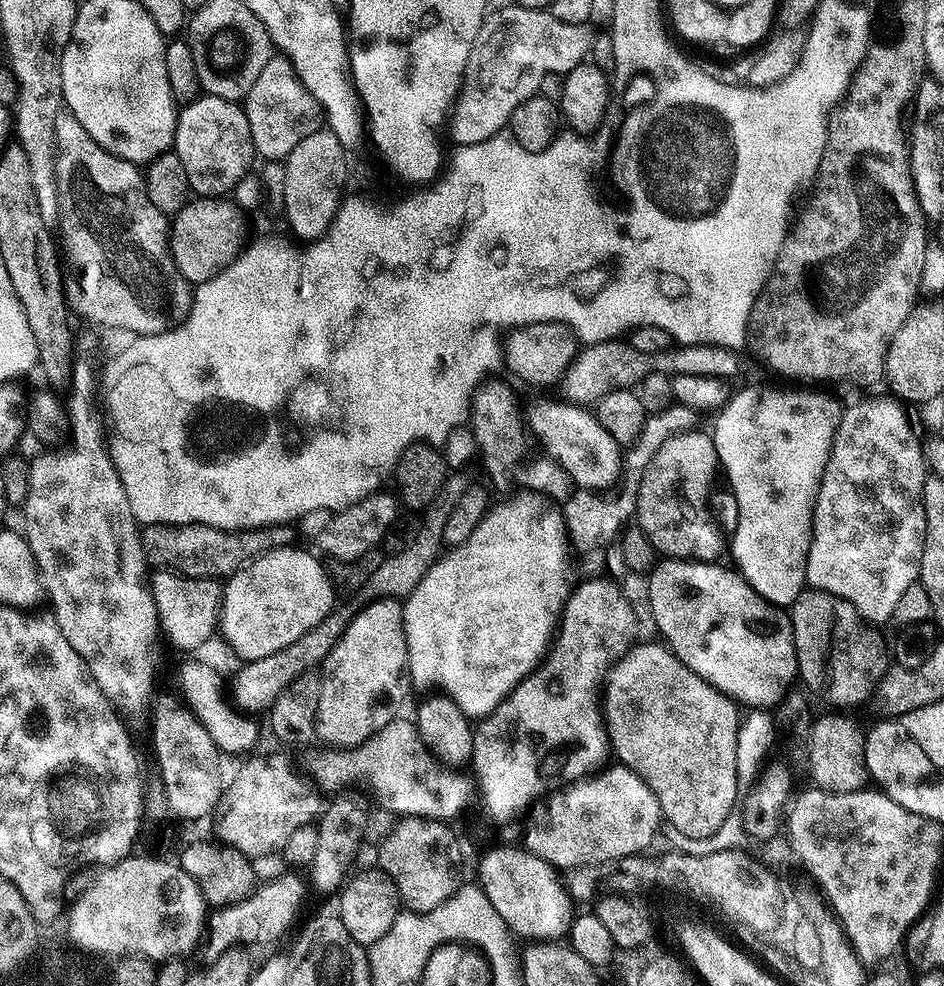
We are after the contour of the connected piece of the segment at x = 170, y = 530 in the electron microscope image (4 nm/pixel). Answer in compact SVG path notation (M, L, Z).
M186 522L183 524L150 524L142 532L142 542L147 563L156 568L177 571L180 575L190 577L227 578L239 568L245 568L252 560L258 559L275 548L286 548L293 543L296 532L291 523L267 524L265 528L247 528L241 532L227 532L221 528L211 528L203 522Z

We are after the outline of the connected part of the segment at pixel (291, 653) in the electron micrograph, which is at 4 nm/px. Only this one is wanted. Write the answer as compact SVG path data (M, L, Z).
M337 607L316 629L307 632L298 642L286 646L286 650L278 650L278 654L270 654L266 658L247 661L240 666L244 668L238 669L236 677L232 680L231 699L248 714L260 711L263 713L265 710L271 709L278 694L282 694L282 690L286 690L286 686L290 686L290 682L294 682L294 678L298 678L303 672L313 671L317 666L323 665L324 659L328 657L333 646L340 641L340 635L343 634L344 628L353 615L353 609Z

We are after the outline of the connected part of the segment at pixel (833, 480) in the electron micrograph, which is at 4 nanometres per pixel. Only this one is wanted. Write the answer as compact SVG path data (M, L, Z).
M887 399L866 400L849 408L847 405L841 411L830 458L812 506L812 540L806 545L804 561L808 588L817 588L850 602L860 617L873 626L887 625L903 592L919 581L926 538L926 514L921 500L926 479L924 447L900 409L903 407L895 399Z

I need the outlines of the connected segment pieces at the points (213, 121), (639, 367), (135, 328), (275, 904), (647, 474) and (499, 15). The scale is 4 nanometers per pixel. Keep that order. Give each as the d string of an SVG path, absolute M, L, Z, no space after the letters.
M201 94L179 109L176 117L176 139L174 141L176 157L186 170L189 189L200 198L224 198L235 193L238 182L249 175L248 168L254 161L254 149L250 138L250 122L243 107L235 100Z
M623 339L604 340L601 344L589 344L577 353L563 378L562 396L570 404L592 406L615 388L635 389L636 383L651 372L666 372L671 377L698 374L698 378L713 376L728 382L731 376L740 372L740 355L735 348L713 344L676 344L668 347L665 352L642 354L642 350L634 350L634 346Z
M61 110L58 118L54 122L54 134L56 135L56 177L58 178L58 198L60 199L60 223L59 229L64 230L64 240L72 254L73 260L80 267L80 288L82 294L80 300L84 303L84 312L96 324L105 324L108 328L125 328L126 331L132 332L136 336L153 336L168 332L171 328L178 327L188 313L192 311L192 302L194 299L193 289L187 280L184 280L172 261L172 254L168 251L168 233L170 231L169 217L165 216L154 202L150 202L150 194L146 194L144 185L144 172L129 160L118 158L113 152L107 152L86 130L82 130L82 122L74 118L72 113L67 110Z
M292 870L284 871L288 872L266 881L265 884L263 881L246 898L207 913L200 948L205 965L213 964L218 954L222 954L227 948L272 944L275 940L282 939L284 935L287 937L293 931L292 923L299 918L300 911L304 908L304 895L307 894L308 888L300 877L303 875Z
M685 430L664 445L654 454L654 458L648 463L639 484L635 485L636 510L634 513L635 523L650 538L657 553L661 557L673 560L702 560L716 562L721 559L720 551L725 551L726 540L720 537L718 529L712 525L708 517L708 491L712 488L712 475L718 472L716 459L716 447L711 435L707 431Z
M512 2L509 8L489 11L484 18L484 25L478 30L478 38L474 38L474 46L470 50L470 62L465 72L464 86L454 105L450 116L452 136L457 145L486 142L486 138L494 138L494 134L505 131L509 127L514 110L522 106L530 97L540 91L542 78L550 74L563 76L574 70L574 66L585 63L592 50L593 29L588 24L571 24L554 18L551 10L523 8L518 2Z

